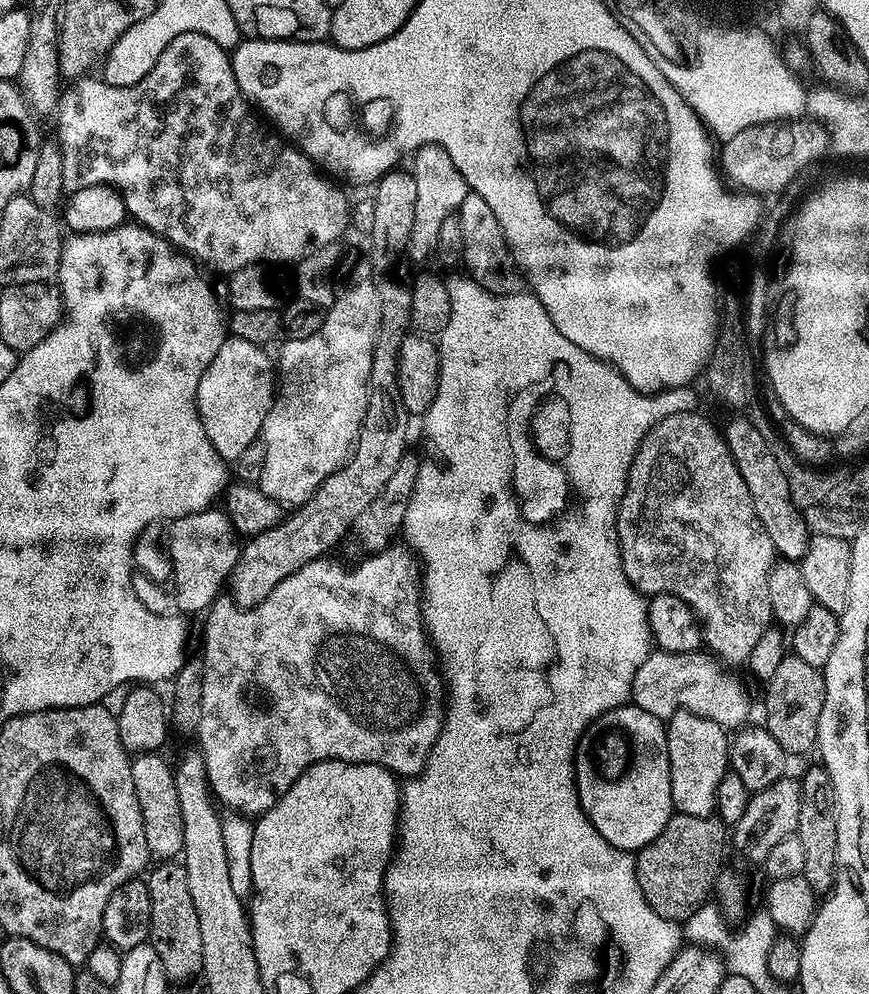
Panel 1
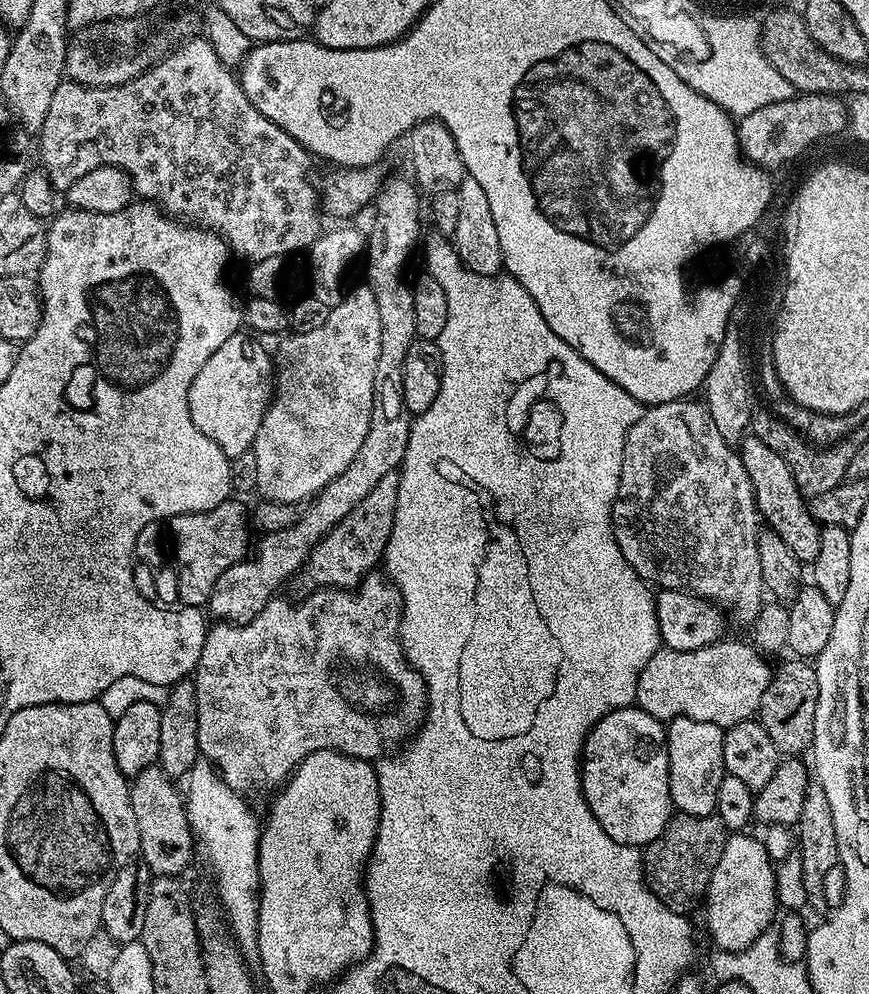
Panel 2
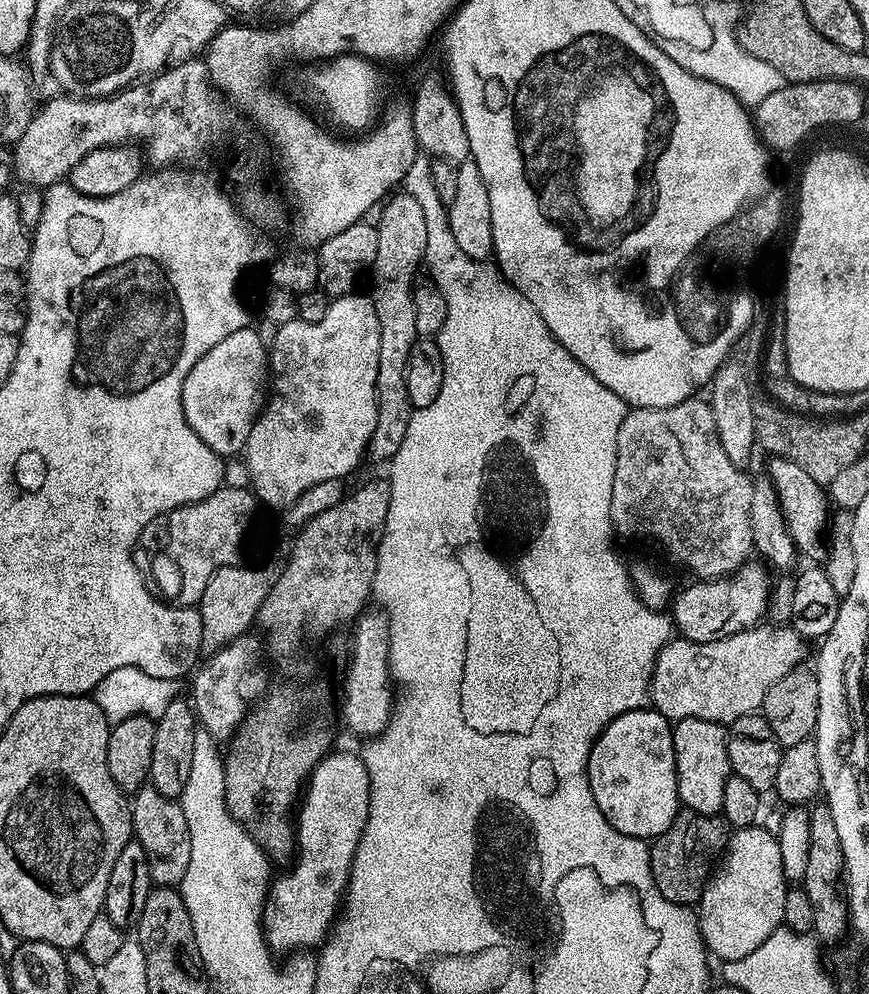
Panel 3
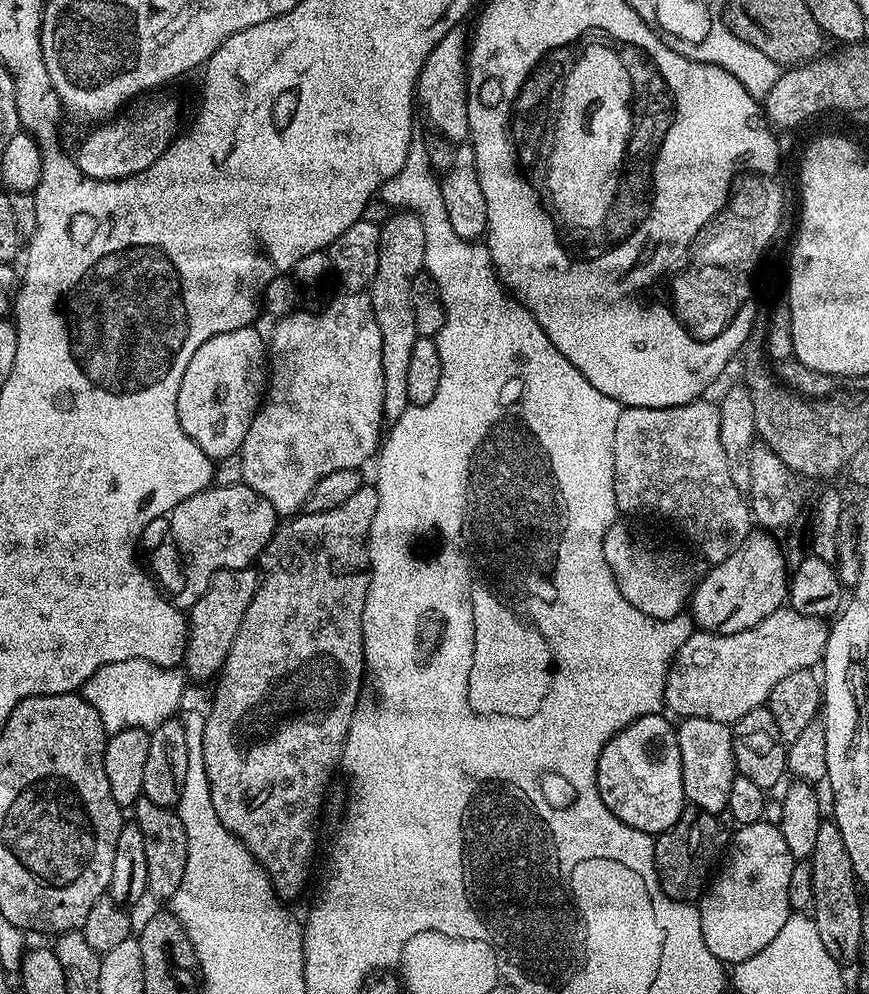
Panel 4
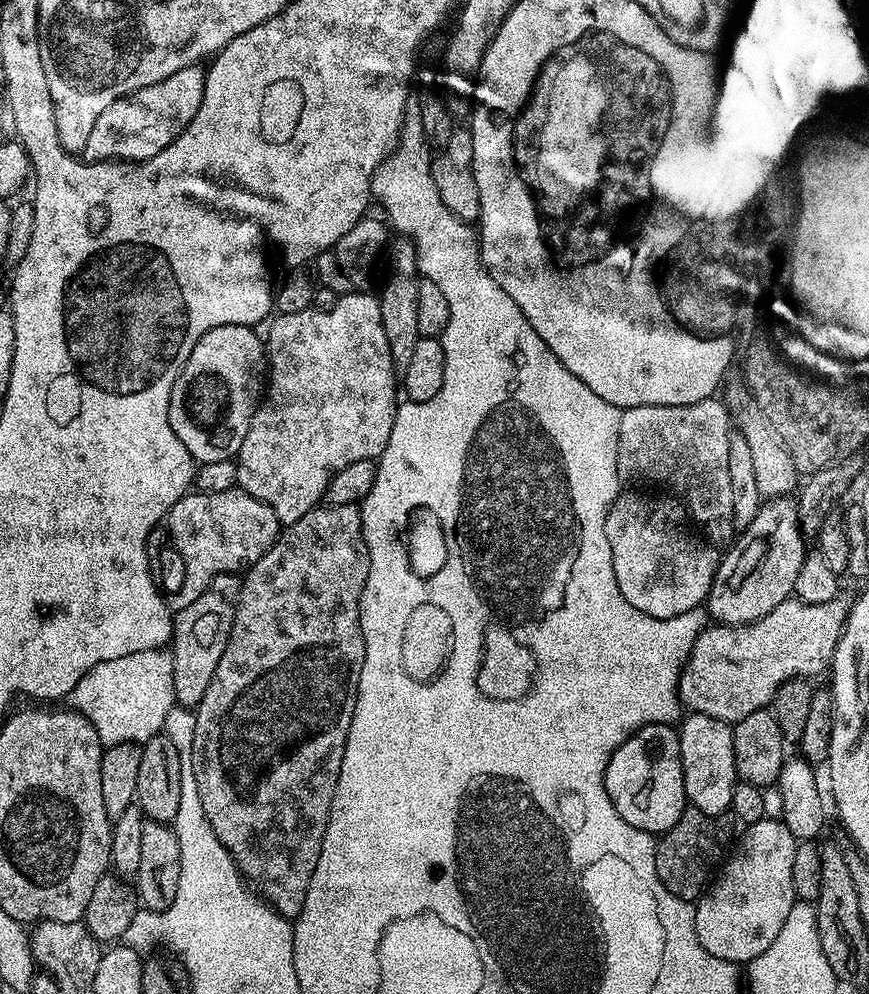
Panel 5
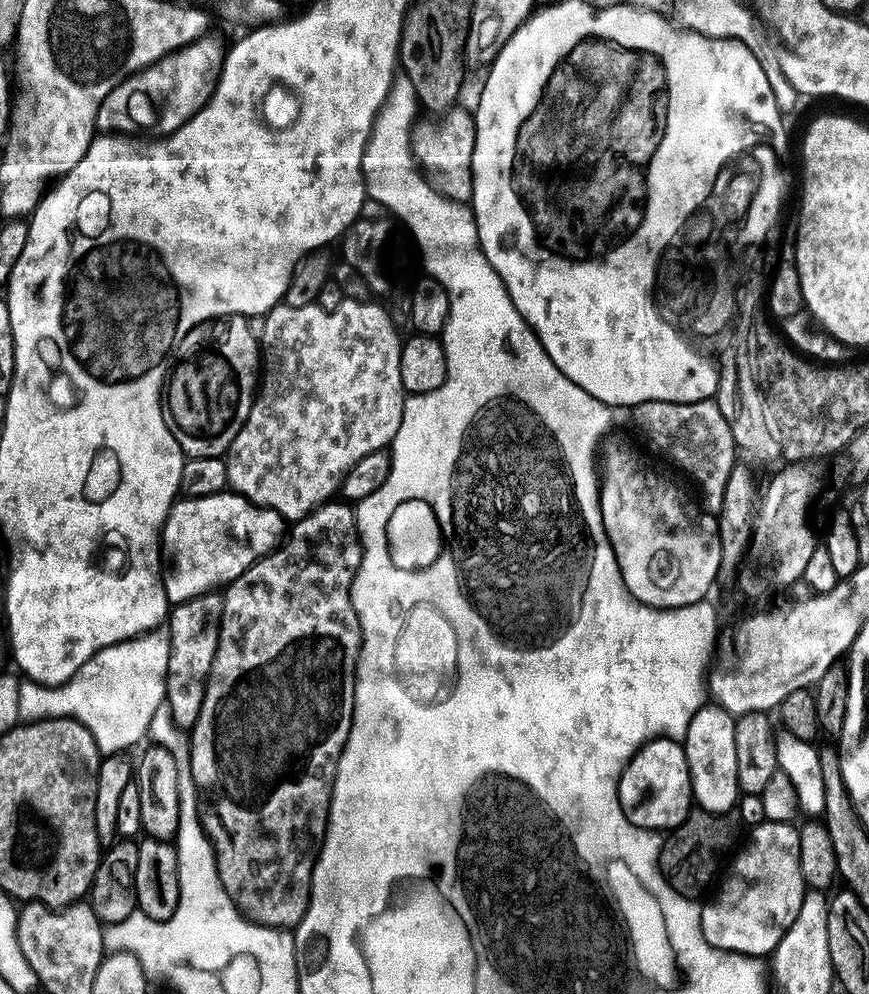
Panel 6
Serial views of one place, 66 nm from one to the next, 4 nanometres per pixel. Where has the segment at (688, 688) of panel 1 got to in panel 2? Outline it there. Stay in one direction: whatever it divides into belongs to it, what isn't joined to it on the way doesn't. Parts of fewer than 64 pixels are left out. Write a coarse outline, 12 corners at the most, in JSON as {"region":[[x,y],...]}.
{"region":[[751,643],[661,647],[635,707],[727,729],[759,713],[773,665]]}

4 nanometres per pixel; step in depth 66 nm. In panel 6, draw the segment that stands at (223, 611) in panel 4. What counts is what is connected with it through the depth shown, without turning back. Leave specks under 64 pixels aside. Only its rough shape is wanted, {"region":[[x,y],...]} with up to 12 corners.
{"region":[[223,595],[175,605],[166,708],[195,726],[218,650]]}

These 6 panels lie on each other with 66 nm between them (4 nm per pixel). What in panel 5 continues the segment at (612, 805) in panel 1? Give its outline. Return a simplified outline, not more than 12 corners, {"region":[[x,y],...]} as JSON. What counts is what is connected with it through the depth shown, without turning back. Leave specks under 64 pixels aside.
{"region":[[647,724],[606,766],[614,810],[670,831],[686,807],[679,731]]}

